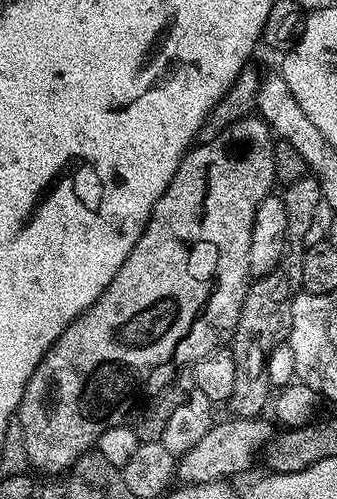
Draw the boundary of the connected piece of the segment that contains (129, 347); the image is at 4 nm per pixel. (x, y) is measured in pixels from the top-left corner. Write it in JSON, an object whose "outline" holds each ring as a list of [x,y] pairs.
{"outline":[[[246,117],[235,121],[214,139],[217,139],[214,143],[198,142],[196,146],[185,152],[175,177],[159,197],[139,241],[135,241],[131,253],[127,253],[127,261],[123,261],[123,265],[115,273],[115,277],[111,277],[111,285],[107,285],[107,289],[103,289],[103,293],[99,293],[97,300],[85,310],[84,315],[71,321],[71,325],[67,325],[65,332],[53,342],[53,347],[47,349],[47,353],[41,358],[35,373],[31,373],[31,377],[23,389],[19,418],[23,429],[23,441],[27,445],[27,457],[34,468],[38,467],[39,470],[46,471],[46,476],[56,477],[68,471],[70,465],[80,455],[86,455],[89,451],[94,450],[97,438],[103,432],[112,427],[120,427],[128,420],[125,418],[128,417],[133,403],[139,402],[141,398],[144,400],[146,397],[163,390],[164,387],[168,387],[175,374],[173,359],[175,362],[181,363],[177,365],[192,365],[207,353],[218,350],[224,344],[221,342],[224,339],[226,342],[237,327],[239,313],[243,309],[245,294],[251,282],[249,254],[251,253],[251,229],[255,221],[255,209],[275,187],[273,178],[274,140],[271,138],[269,124],[260,117]]]}

